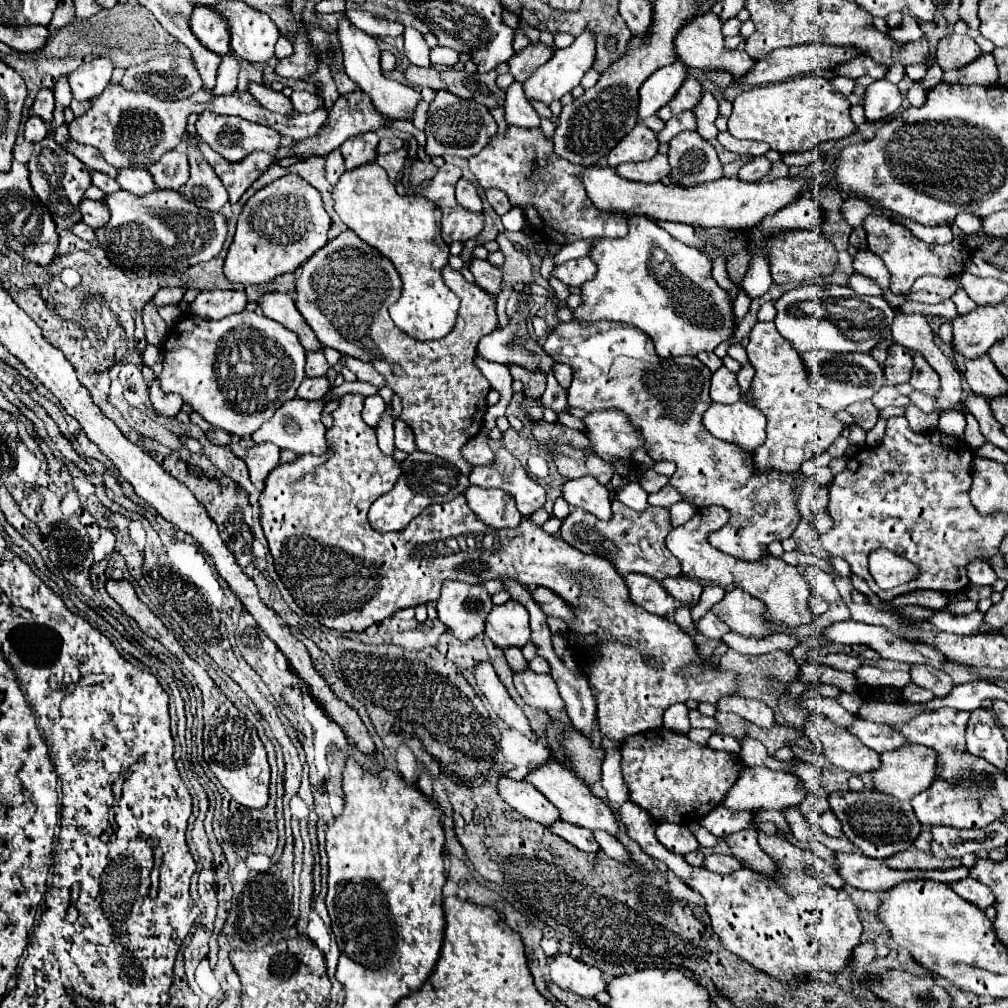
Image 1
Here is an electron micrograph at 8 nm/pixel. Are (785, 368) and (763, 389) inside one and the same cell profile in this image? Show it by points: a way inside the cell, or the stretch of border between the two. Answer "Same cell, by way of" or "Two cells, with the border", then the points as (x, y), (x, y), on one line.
Same cell, by way of (769, 389)

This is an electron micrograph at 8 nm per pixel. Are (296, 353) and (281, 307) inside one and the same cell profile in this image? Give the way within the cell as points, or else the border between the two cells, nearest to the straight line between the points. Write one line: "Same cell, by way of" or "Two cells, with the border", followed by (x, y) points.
Two cells, with the border (264, 316), (277, 320), (287, 329), (297, 333), (301, 345), (306, 349), (306, 352)

